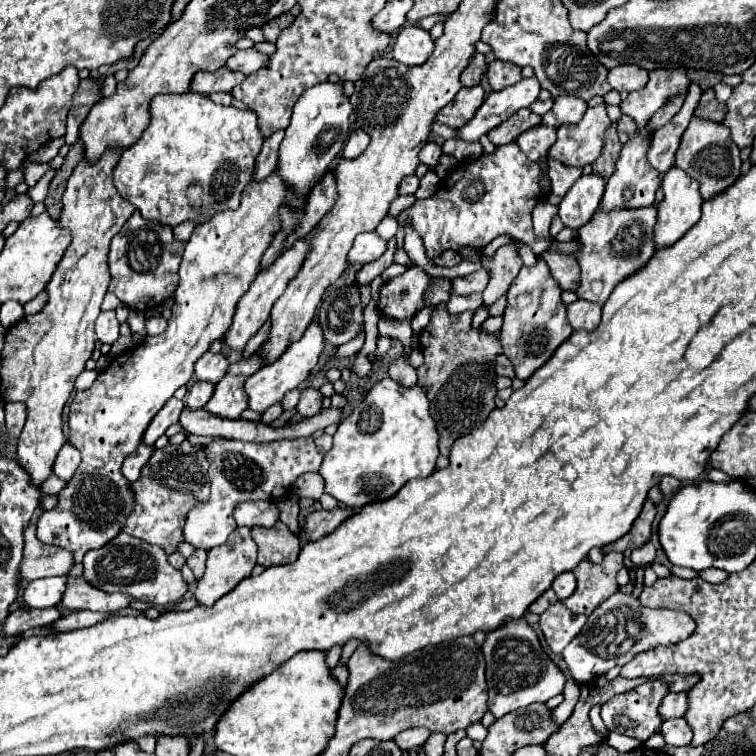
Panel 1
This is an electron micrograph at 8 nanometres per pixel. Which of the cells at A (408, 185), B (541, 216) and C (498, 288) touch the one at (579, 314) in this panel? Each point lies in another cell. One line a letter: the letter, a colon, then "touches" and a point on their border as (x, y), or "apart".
A: apart
B: apart
C: apart

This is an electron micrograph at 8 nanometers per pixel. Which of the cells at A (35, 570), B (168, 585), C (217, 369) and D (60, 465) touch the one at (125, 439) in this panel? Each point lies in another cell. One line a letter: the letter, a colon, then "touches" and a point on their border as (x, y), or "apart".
A: touches (53, 544)
B: touches (96, 548)
C: touches (196, 361)
D: touches (80, 458)

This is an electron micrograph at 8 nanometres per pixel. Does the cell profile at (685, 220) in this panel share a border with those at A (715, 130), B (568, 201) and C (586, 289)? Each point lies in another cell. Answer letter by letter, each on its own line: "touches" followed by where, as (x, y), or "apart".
A: touches (692, 178)
B: apart
C: touches (653, 227)

